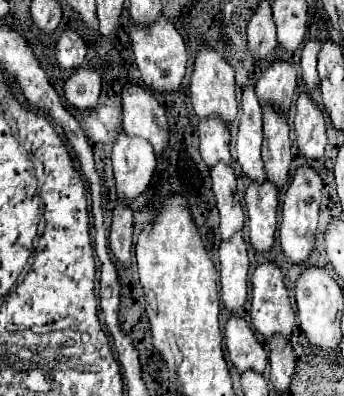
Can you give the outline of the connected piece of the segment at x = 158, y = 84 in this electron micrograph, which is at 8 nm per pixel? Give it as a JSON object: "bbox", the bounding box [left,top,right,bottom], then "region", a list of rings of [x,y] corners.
{"bbox":[128,18,186,92],"region":[[[162,18],[160,22],[156,22],[152,30],[148,30],[148,34],[144,34],[144,30],[136,30],[136,26],[132,24],[128,34],[132,38],[134,56],[136,56],[136,64],[142,74],[144,86],[156,92],[176,92],[182,86],[182,78],[186,72],[186,46],[182,36],[176,32],[176,28]]]}

